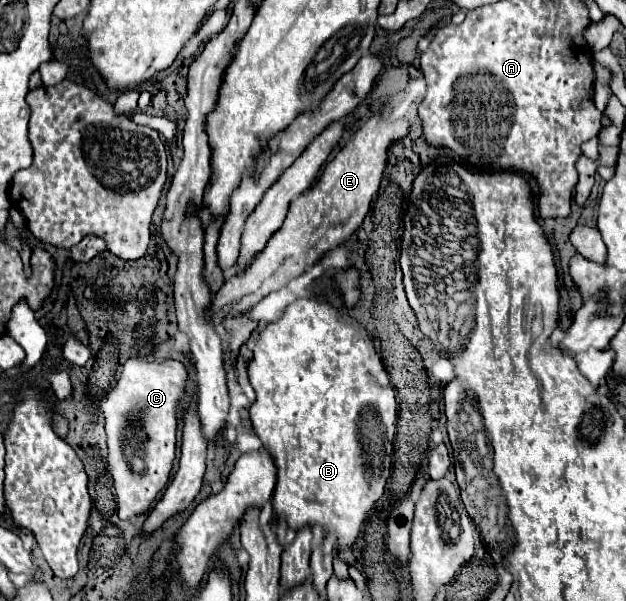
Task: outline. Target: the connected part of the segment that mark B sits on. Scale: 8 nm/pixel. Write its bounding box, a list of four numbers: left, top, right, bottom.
[247,299,397,549]

